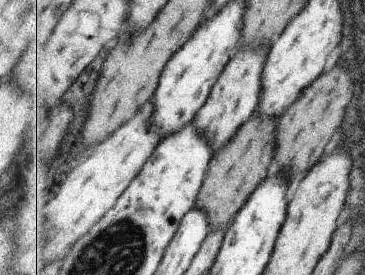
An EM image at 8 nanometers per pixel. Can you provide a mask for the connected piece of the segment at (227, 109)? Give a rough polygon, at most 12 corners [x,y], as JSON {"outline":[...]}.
{"outline":[[242,46],[195,127],[215,156],[255,116],[268,53]]}

